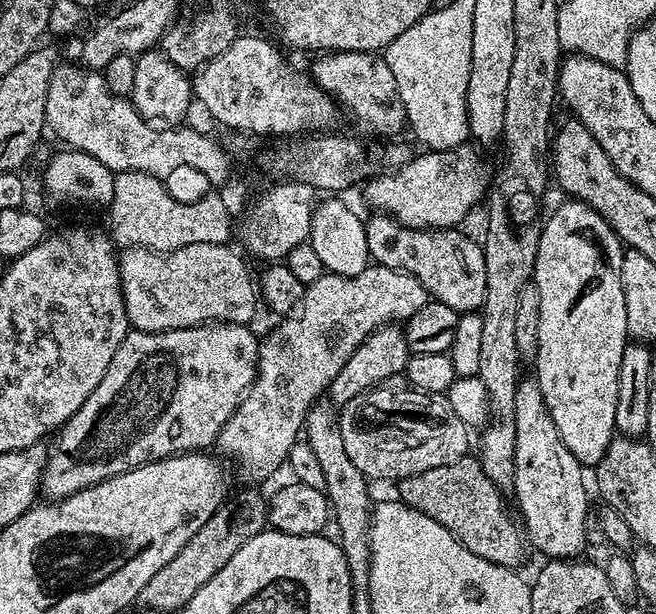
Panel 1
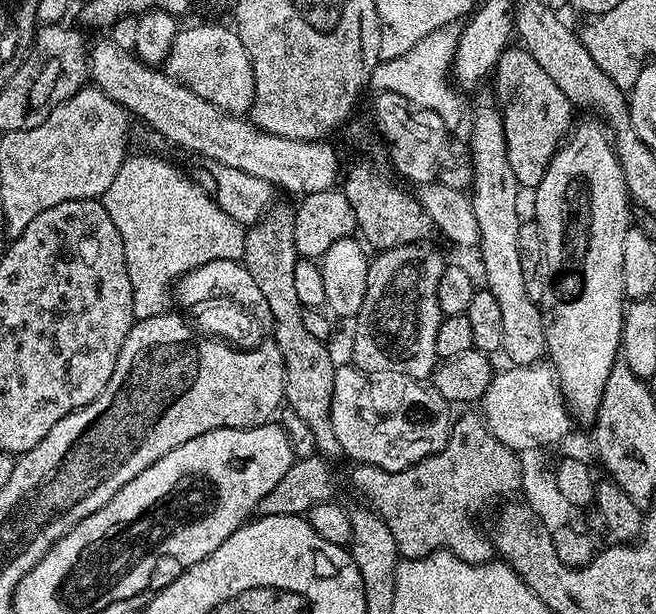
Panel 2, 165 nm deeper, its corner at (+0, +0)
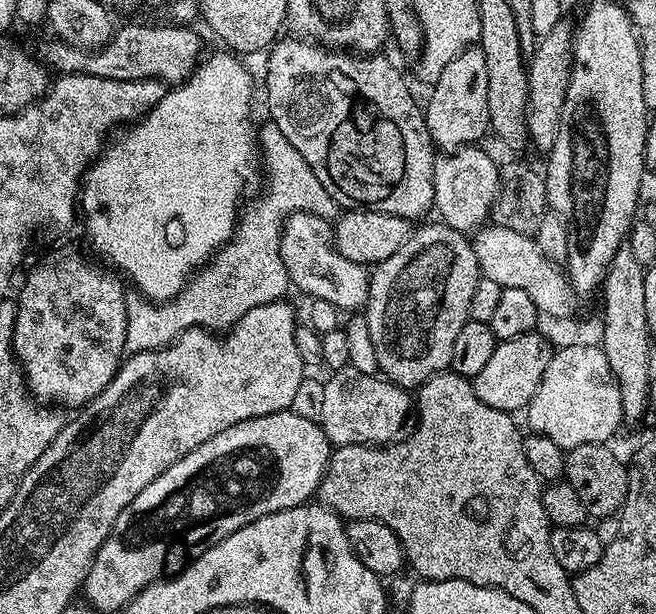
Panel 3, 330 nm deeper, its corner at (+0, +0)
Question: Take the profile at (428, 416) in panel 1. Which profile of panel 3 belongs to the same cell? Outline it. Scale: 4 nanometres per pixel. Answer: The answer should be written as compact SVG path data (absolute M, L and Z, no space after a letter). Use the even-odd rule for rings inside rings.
M351 366L335 369L329 376L332 377L324 380L326 394L319 425L333 445L383 446L393 443L405 431L404 423L407 420L409 423L414 412L414 400L409 389L401 388L383 375L360 373Z

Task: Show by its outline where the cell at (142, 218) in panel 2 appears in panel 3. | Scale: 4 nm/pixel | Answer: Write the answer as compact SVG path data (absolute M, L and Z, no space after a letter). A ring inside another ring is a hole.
M265 122L264 125L259 125L258 148L262 153L262 164L264 160L264 168L268 171L268 193L261 200L254 201L248 209L245 207L239 213L238 223L231 240L193 275L173 300L153 302L139 294L126 295L126 318L128 321L126 322L126 342L124 343L125 353L145 352L151 348L166 348L188 328L231 329L232 325L237 324L250 310L279 300L285 295L284 291L289 291L288 271L282 262L280 253L280 231L284 228L284 221L293 212L309 212L315 216L321 216L326 221L331 221L337 215L337 197L324 189L322 182L318 182L318 178L314 178L314 170L308 165L306 158L302 158L302 154L298 154L298 150L290 144L290 138L286 138L286 134L282 134L282 130L276 124Z

